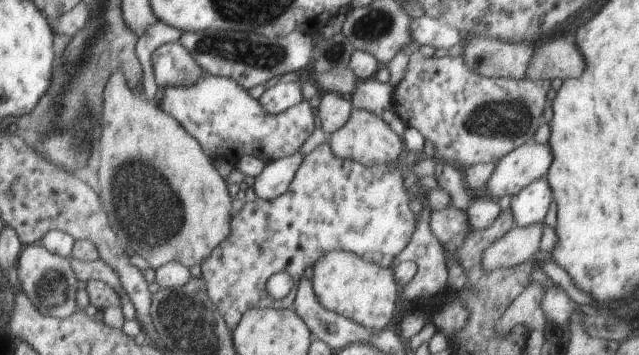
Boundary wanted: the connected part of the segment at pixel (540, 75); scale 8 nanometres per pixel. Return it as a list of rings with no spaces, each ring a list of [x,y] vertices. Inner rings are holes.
[[[560,36],[538,48],[533,55],[527,71],[527,79],[579,78],[584,73],[586,62],[578,49],[574,36]]]

